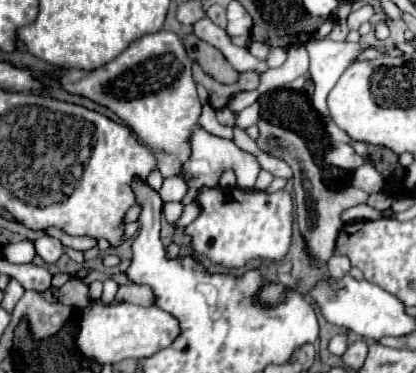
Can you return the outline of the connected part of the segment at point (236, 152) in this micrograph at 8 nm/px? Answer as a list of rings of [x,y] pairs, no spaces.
[[[194,127],[192,135],[190,135],[190,147],[192,147],[192,155],[190,159],[182,165],[184,169],[184,179],[188,181],[188,195],[184,197],[186,203],[196,201],[196,195],[202,187],[218,187],[218,181],[222,177],[224,171],[236,171],[236,179],[238,179],[238,187],[244,191],[252,191],[254,189],[254,181],[260,173],[260,163],[256,159],[256,155],[240,149],[232,139],[224,139],[218,135],[208,133],[204,127]]]

